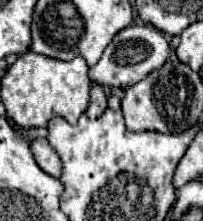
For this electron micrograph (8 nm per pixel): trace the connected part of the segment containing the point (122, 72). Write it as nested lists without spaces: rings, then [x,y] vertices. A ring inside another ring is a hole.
[[[150,24],[126,26],[106,46],[100,62],[90,68],[90,80],[94,84],[100,84],[100,86],[114,86],[114,88],[126,90],[132,84],[144,80],[156,68],[160,68],[168,60],[168,54],[170,54],[170,46],[160,30],[156,30]]]

